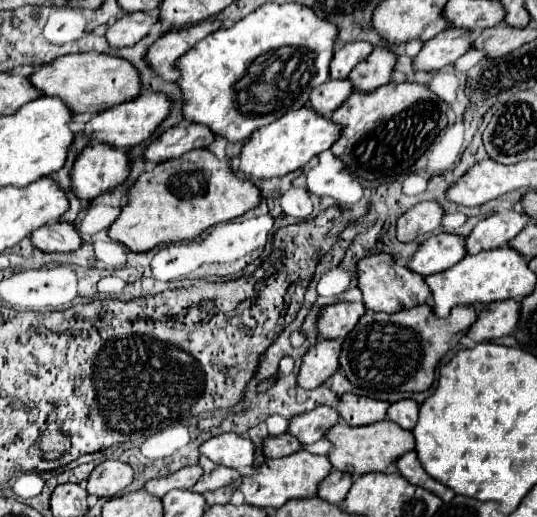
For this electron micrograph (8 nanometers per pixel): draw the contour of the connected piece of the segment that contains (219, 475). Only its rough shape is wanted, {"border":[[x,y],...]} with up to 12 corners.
{"border":[[200,458],[204,476],[192,488],[208,492],[242,481],[238,470]]}

